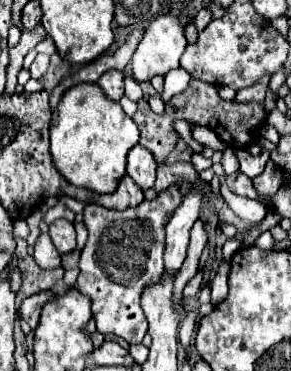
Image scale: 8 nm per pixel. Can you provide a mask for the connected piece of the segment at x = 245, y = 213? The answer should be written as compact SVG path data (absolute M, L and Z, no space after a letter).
M220 183L220 191L224 201L228 203L228 207L246 223L254 223L254 221L262 221L268 213L268 209L254 199L246 199L246 197L238 197L236 193L232 193L224 183Z

